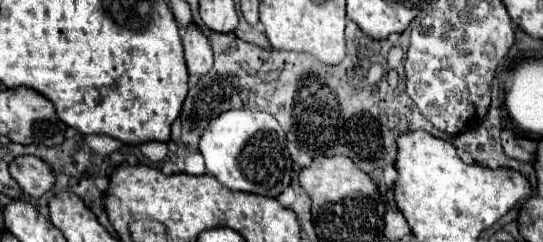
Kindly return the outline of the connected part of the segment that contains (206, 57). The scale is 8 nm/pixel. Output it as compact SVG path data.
M192 24L186 28L182 44L184 44L184 56L186 56L190 76L204 78L206 72L210 72L212 68L212 48L206 36L200 32L200 28Z

